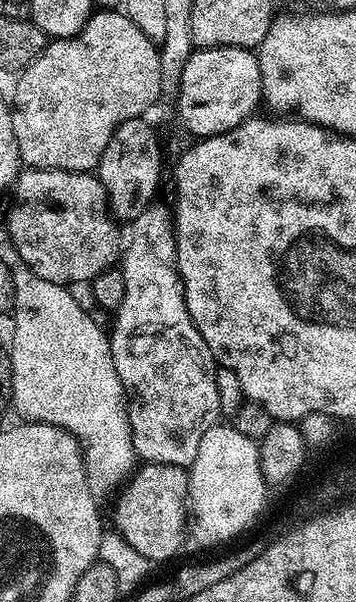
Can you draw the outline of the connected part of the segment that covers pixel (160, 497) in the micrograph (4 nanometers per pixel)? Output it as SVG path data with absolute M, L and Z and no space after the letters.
M147 462L126 481L115 508L115 524L137 554L146 560L171 560L183 548L183 539L189 536L189 472L169 462Z

